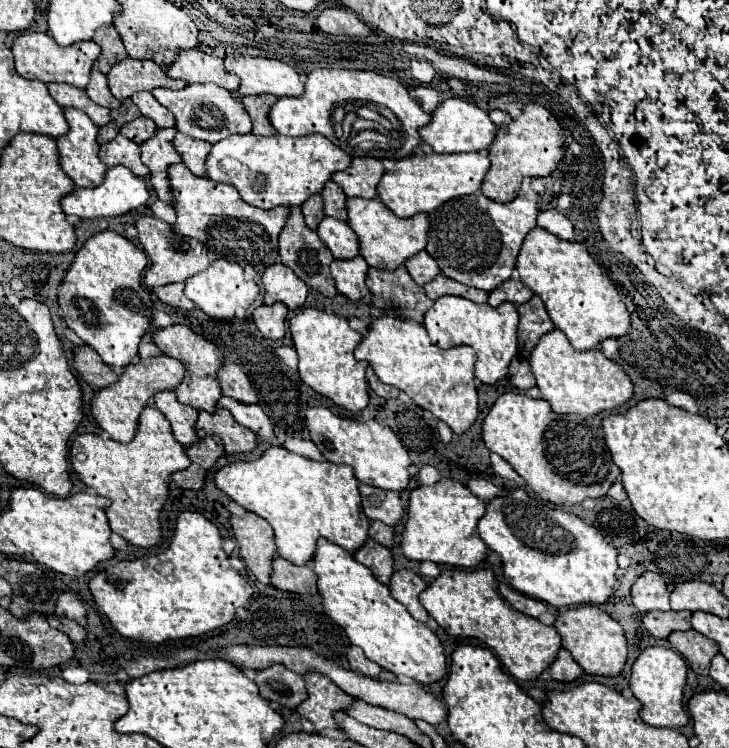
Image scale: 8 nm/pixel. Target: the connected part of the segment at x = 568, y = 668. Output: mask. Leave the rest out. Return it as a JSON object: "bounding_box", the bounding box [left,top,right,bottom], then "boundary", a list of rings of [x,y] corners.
{"bounding_box":[549,650,583,682],"boundary":[[[561,650],[557,660],[551,664],[549,668],[553,680],[557,682],[573,682],[577,678],[583,676],[583,670],[579,668],[579,664],[573,660],[571,654],[567,654],[567,650]]]}

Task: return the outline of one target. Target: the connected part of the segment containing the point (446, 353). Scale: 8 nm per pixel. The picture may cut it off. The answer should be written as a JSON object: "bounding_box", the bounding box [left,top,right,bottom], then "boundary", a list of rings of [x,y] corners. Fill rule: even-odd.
{"bounding_box":[355,316,479,436],"boundary":[[[379,316],[373,320],[369,334],[355,350],[355,358],[367,360],[383,384],[405,392],[417,406],[443,420],[457,436],[465,434],[475,424],[479,414],[479,396],[473,376],[473,348],[459,346],[441,350],[429,340],[427,330],[421,324],[391,316]]]}

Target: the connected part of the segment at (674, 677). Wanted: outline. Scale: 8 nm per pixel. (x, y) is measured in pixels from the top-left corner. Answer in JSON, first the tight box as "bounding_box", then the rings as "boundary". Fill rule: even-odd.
{"bounding_box":[631,646,689,728],"boundary":[[[651,646],[639,654],[633,664],[631,674],[631,692],[643,704],[641,718],[645,724],[655,728],[681,728],[689,724],[689,716],[683,706],[683,688],[687,684],[687,662],[675,650],[661,646]]]}

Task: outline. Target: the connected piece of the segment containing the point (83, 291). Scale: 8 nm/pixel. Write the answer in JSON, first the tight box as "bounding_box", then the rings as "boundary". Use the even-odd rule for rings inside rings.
{"bounding_box":[59,230,153,368],"boundary":[[[105,230],[83,244],[59,288],[59,306],[67,326],[111,368],[125,368],[137,360],[139,342],[153,322],[153,300],[141,286],[145,268],[147,256],[141,248]]]}

